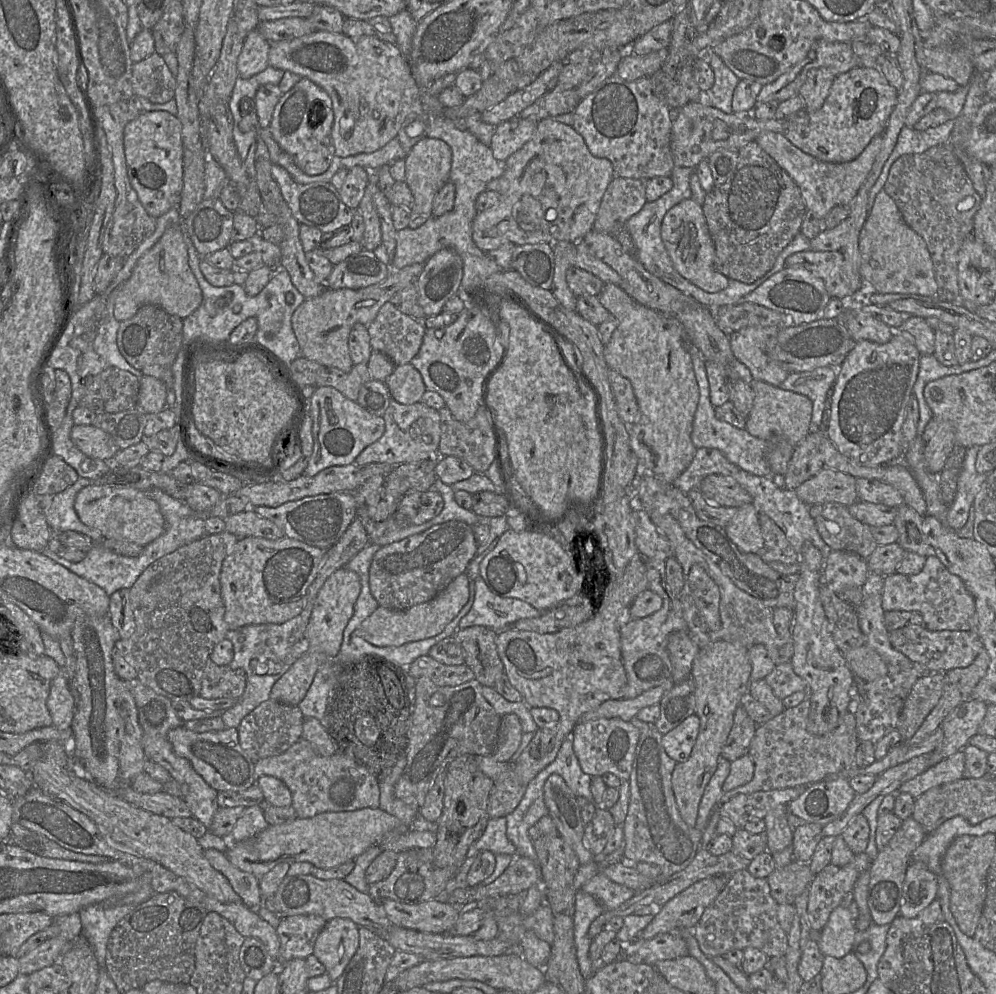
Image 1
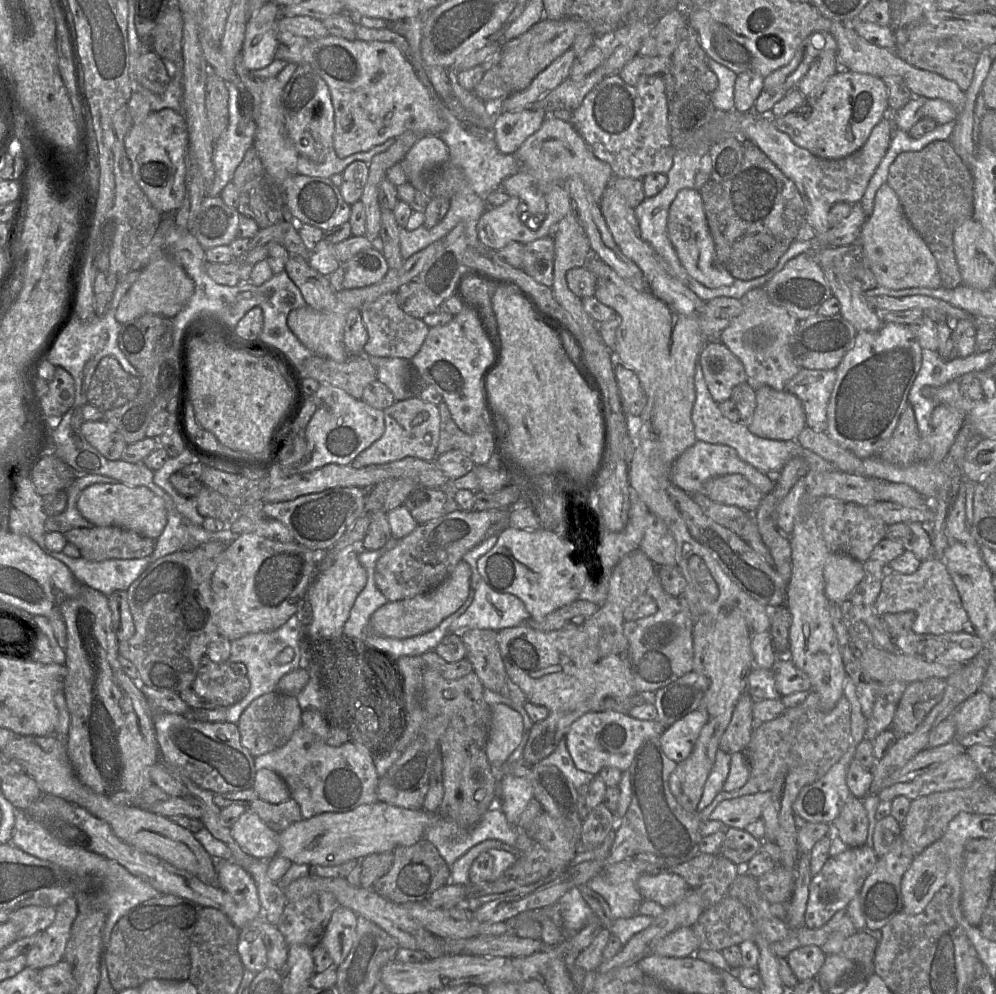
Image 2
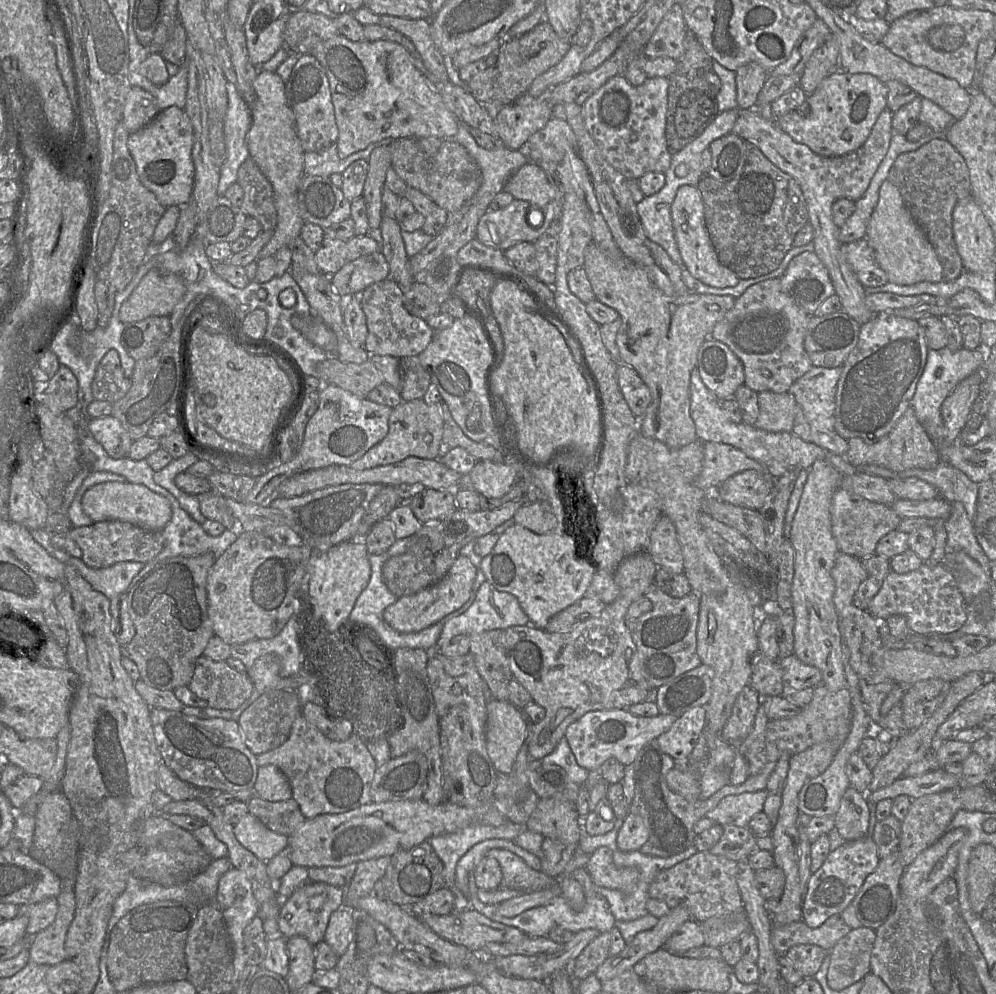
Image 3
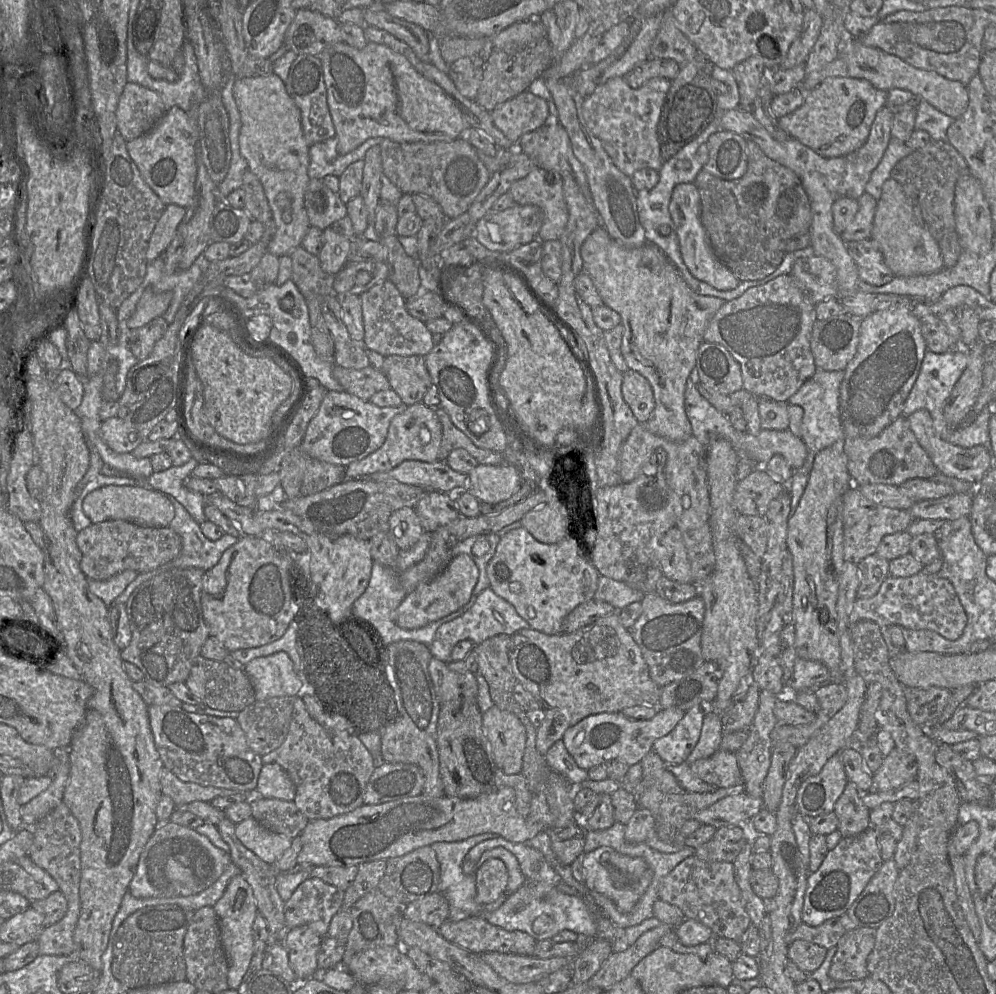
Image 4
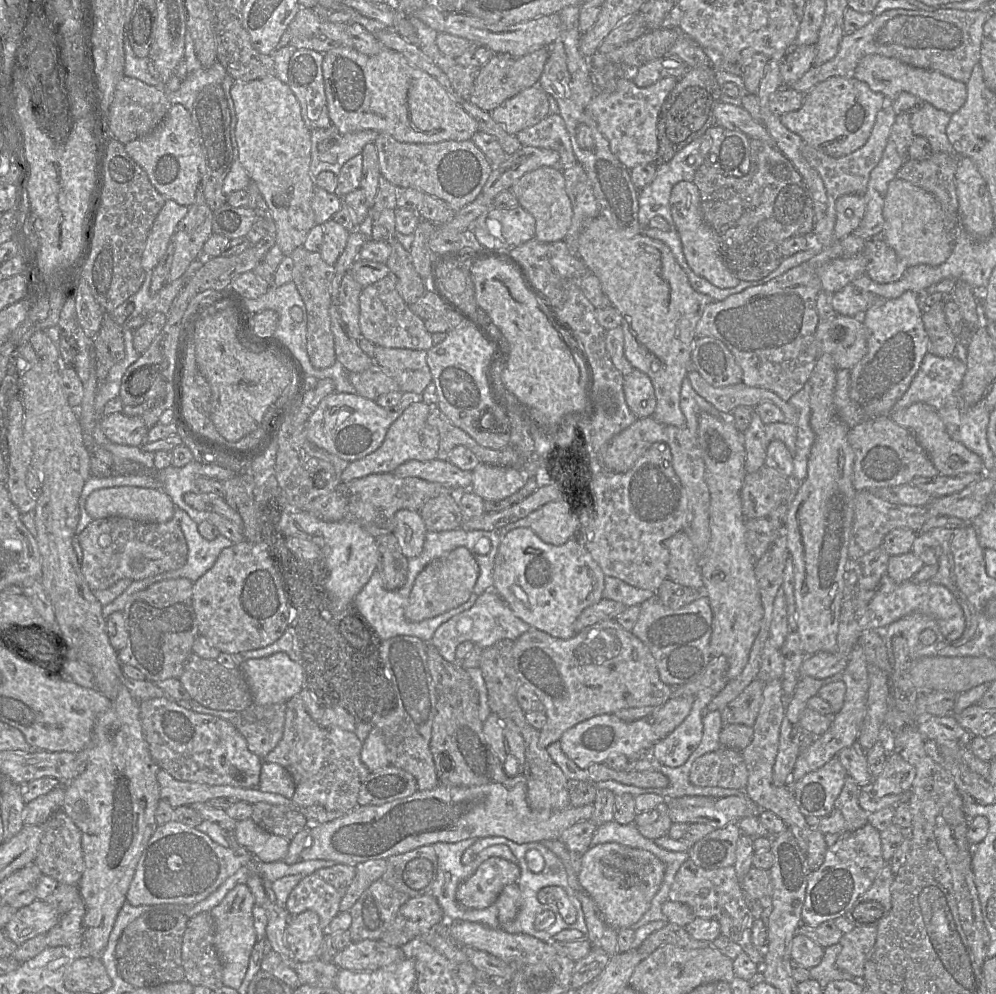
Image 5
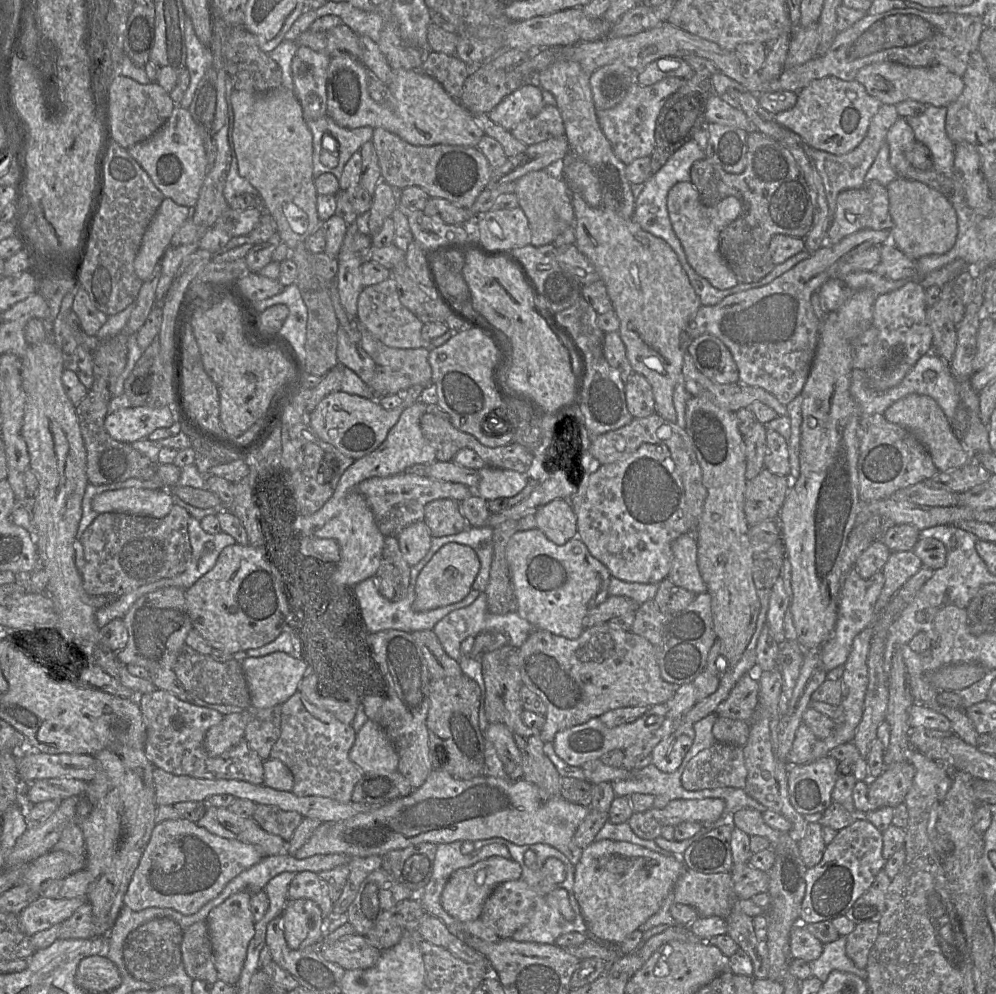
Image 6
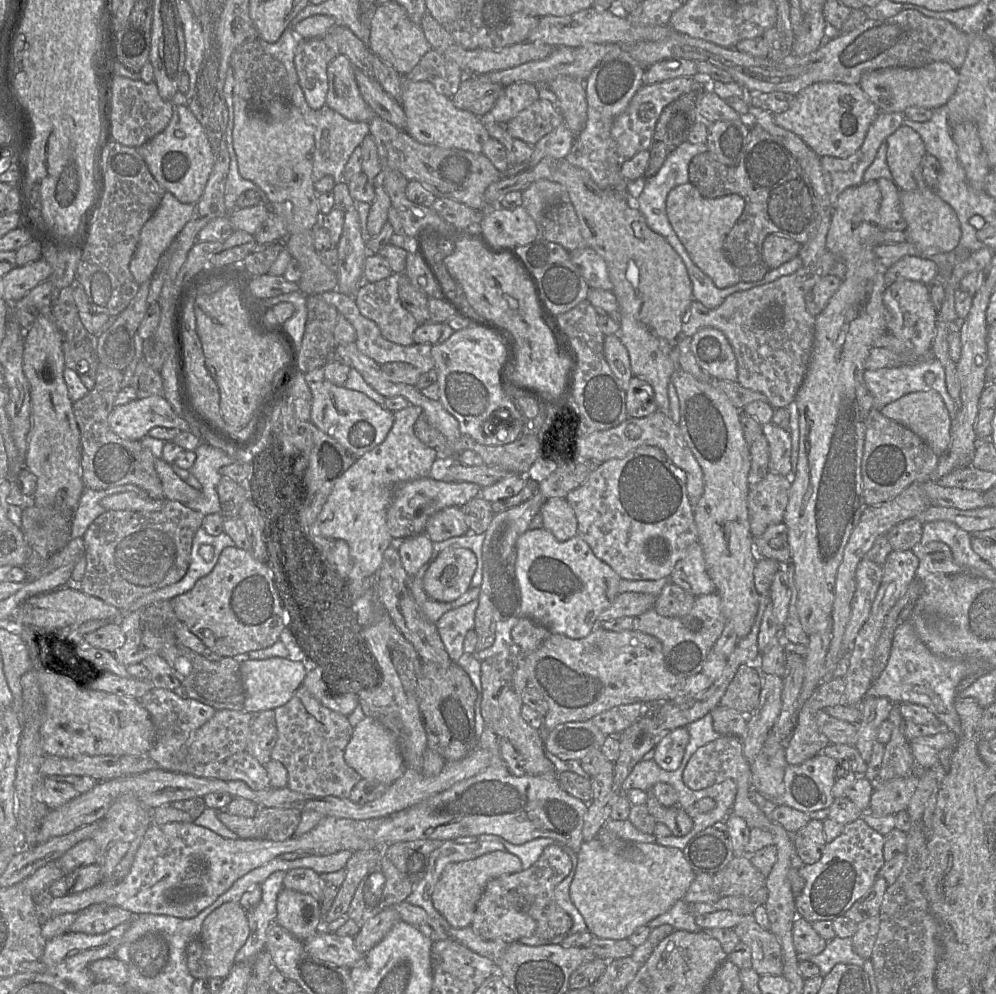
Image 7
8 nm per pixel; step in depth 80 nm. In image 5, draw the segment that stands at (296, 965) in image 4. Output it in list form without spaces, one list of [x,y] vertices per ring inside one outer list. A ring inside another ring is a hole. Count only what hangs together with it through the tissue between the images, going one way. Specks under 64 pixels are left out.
[[[306,910],[290,916],[284,932],[285,944],[298,962],[318,958],[324,931],[319,926],[318,915]]]

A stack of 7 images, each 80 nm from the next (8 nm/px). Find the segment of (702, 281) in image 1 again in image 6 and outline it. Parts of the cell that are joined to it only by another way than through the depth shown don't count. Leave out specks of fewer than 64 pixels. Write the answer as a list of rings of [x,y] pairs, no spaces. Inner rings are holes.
[[[690,181],[678,182],[668,191],[667,210],[672,228],[694,271],[716,289],[725,290],[736,286],[736,276],[719,252],[719,236],[742,212],[741,201],[734,196],[728,196],[708,207],[701,203],[697,189]]]

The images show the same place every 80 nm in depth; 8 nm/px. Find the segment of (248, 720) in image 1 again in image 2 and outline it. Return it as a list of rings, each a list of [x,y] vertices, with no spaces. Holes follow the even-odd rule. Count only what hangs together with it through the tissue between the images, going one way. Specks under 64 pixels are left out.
[[[274,690],[253,700],[243,711],[237,723],[241,744],[254,758],[284,746],[301,726],[303,710],[293,696]]]

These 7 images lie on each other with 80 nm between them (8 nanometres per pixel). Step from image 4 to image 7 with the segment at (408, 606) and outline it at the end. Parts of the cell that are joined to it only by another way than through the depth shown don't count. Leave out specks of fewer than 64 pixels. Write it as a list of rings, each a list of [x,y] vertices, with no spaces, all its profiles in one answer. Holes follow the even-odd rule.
[[[463,547],[442,550],[423,576],[426,595],[437,602],[452,602],[469,588],[477,569],[475,553]]]

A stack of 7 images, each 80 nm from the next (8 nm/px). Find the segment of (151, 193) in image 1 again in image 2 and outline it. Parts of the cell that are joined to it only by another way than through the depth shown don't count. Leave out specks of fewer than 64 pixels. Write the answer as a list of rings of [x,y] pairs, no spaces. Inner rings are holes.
[[[164,108],[152,111],[142,122],[133,124],[124,140],[132,174],[152,206],[162,215],[173,215],[185,196],[189,135],[183,113]]]

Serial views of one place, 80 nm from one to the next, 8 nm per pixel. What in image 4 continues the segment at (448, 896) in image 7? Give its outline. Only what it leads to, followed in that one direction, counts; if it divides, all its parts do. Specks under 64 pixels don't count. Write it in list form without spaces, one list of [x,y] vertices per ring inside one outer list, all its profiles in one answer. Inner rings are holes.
[[[492,858],[476,871],[475,900],[480,905],[495,902],[507,893],[508,870],[501,859]]]

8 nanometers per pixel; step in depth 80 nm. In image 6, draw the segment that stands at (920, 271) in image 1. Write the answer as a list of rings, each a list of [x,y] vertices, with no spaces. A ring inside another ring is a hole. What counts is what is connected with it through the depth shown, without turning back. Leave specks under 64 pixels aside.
[[[896,177],[886,188],[889,199],[889,213],[894,223],[889,231],[890,242],[896,248],[914,261],[931,254],[944,254],[952,249],[958,233],[958,224],[956,211],[948,197],[922,182],[902,177]]]

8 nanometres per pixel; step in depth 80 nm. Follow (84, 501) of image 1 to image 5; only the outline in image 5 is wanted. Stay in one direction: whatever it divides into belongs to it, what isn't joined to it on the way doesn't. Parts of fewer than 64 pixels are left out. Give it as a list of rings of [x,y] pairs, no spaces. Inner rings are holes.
[[[132,486],[102,488],[93,491],[86,499],[85,508],[93,520],[108,517],[125,517],[141,522],[163,523],[173,518],[175,505],[161,489]]]

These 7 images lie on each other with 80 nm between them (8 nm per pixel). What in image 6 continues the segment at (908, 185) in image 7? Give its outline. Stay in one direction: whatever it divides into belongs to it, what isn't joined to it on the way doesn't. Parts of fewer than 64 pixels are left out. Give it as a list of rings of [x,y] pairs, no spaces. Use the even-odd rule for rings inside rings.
[[[899,117],[886,135],[889,146],[889,162],[898,177],[905,177],[910,163],[910,152],[916,143],[912,128],[904,117]]]

